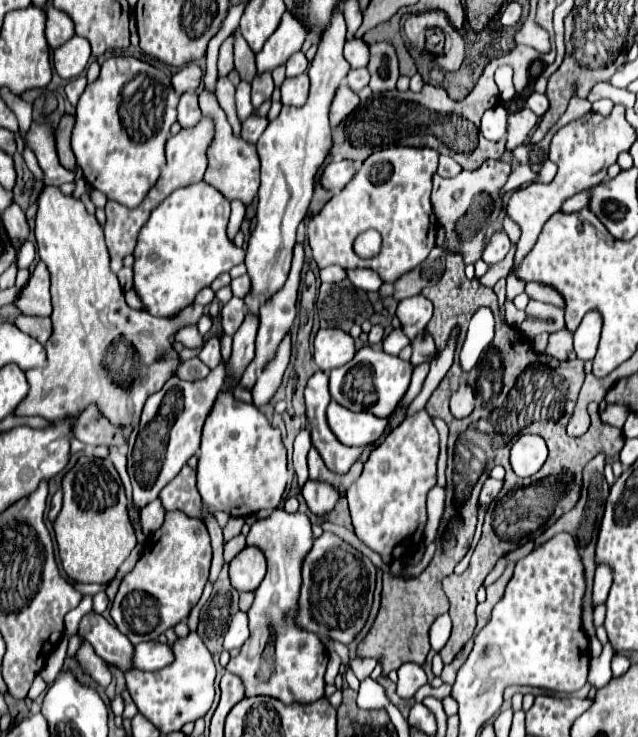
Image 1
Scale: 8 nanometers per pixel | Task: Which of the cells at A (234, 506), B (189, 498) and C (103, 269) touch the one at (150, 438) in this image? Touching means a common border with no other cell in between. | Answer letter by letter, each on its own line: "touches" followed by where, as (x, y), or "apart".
A: touches (206, 418)
B: touches (172, 480)
C: touches (144, 404)

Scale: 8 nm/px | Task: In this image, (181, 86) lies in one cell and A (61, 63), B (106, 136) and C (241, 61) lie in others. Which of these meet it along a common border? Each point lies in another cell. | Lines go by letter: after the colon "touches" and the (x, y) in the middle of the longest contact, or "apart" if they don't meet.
A: apart
B: touches (173, 87)
C: apart

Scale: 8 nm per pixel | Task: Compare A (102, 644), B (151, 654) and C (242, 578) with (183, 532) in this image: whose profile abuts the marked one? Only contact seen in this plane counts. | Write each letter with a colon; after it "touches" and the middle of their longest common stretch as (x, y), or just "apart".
A: touches (124, 634)
B: touches (146, 641)
C: apart

